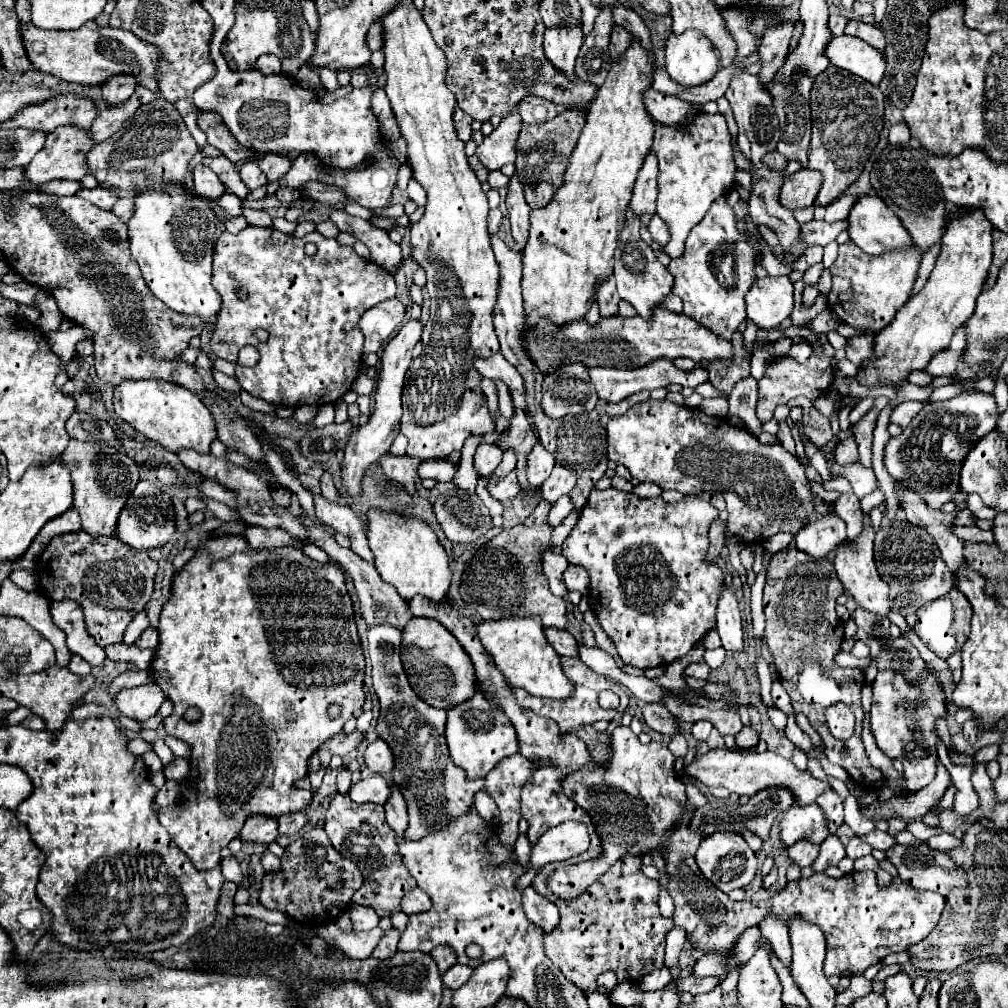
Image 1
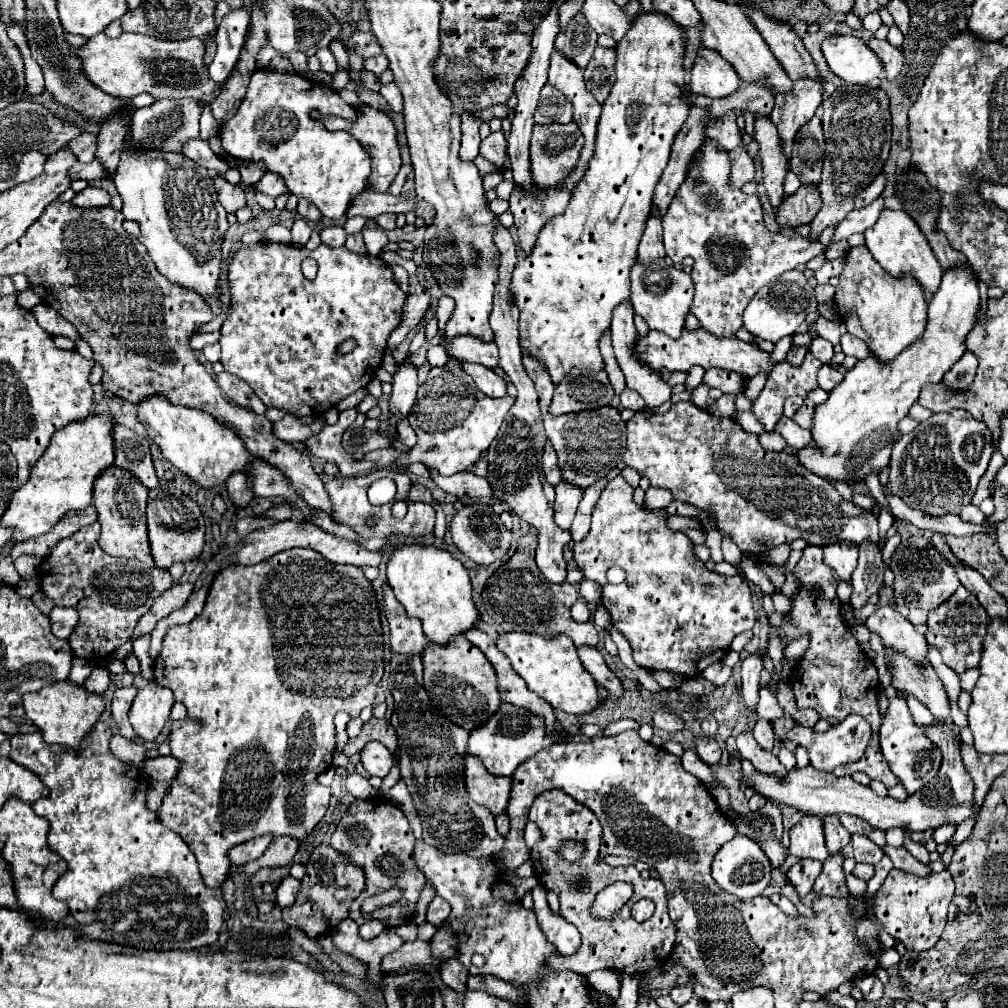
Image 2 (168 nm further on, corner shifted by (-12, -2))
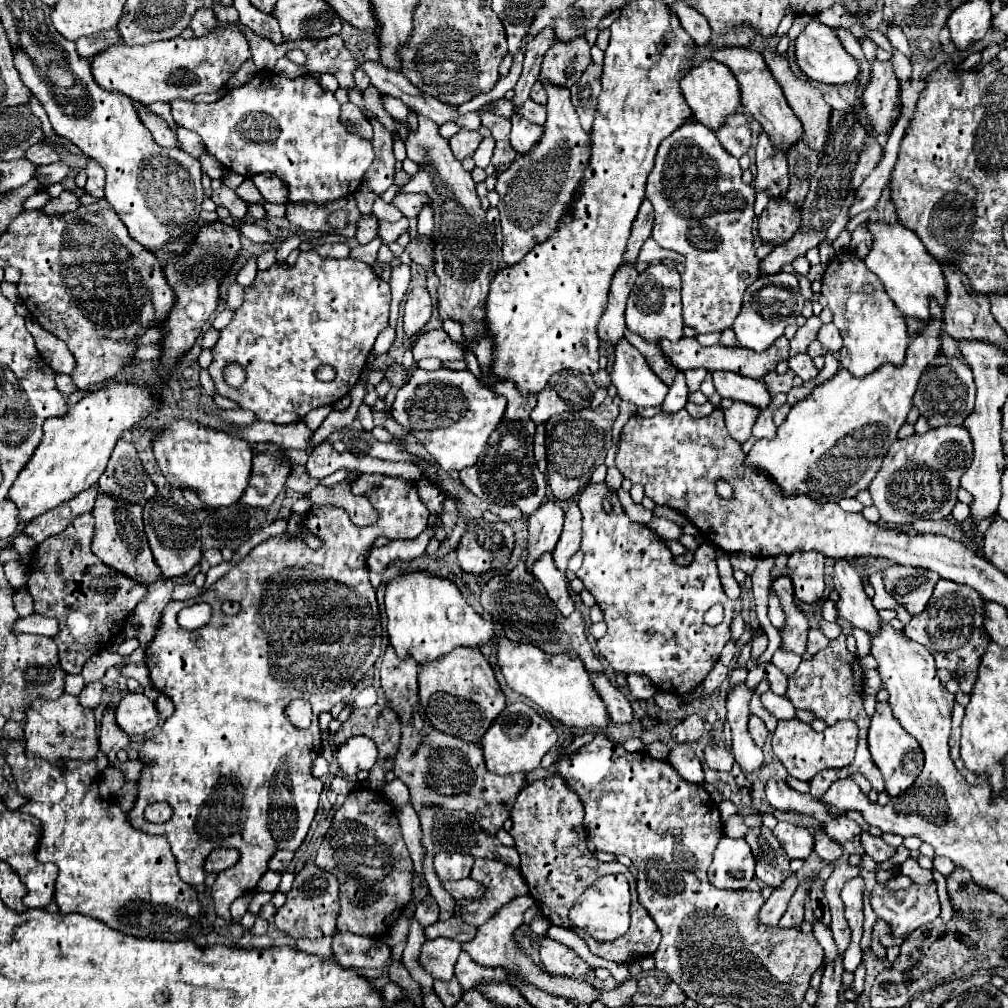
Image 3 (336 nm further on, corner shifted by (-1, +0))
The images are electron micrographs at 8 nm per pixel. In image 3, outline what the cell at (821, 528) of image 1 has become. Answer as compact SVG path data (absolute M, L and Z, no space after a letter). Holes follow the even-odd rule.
M843 557L833 563L833 583L839 593L837 609L839 615L851 621L855 627L865 629L867 633L875 633L879 629L879 615L873 607L871 599L863 591L863 581L857 569Z

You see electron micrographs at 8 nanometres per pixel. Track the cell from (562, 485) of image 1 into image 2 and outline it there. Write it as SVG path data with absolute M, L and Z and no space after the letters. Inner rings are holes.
M558 483L556 485L554 521L560 529L564 529L564 531L570 529L580 499L582 499L582 489L580 487L572 487L570 483Z

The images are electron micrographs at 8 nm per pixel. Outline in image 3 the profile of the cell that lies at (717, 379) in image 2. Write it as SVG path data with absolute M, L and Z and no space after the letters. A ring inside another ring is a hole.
M713 371L711 375L715 389L721 397L759 405L761 409L765 409L771 401L771 395L765 389L765 383L761 381L753 381L749 377L741 377L739 373L731 373L731 371Z

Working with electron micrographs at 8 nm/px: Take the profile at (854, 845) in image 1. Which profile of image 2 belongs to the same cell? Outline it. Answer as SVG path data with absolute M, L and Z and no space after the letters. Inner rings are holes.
M852 835L852 847L854 847L854 859L858 863L872 863L876 865L882 859L882 849L876 847L868 837L864 835Z

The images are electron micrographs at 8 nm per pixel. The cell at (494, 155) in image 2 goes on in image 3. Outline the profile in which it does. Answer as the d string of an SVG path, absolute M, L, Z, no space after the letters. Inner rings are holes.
M461 129L459 133L455 133L455 135L451 137L449 145L451 145L453 155L455 155L459 161L463 161L465 157L471 157L471 155L473 155L473 151L479 147L479 141L481 141L481 139L483 139L483 137L479 135L479 131Z

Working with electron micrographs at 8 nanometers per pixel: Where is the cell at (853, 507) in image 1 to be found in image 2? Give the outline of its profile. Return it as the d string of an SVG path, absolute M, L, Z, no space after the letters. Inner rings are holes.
M874 545L860 547L858 567L852 575L852 597L850 605L854 611L860 611L872 593L876 593L884 585L884 563L880 559L880 551Z

